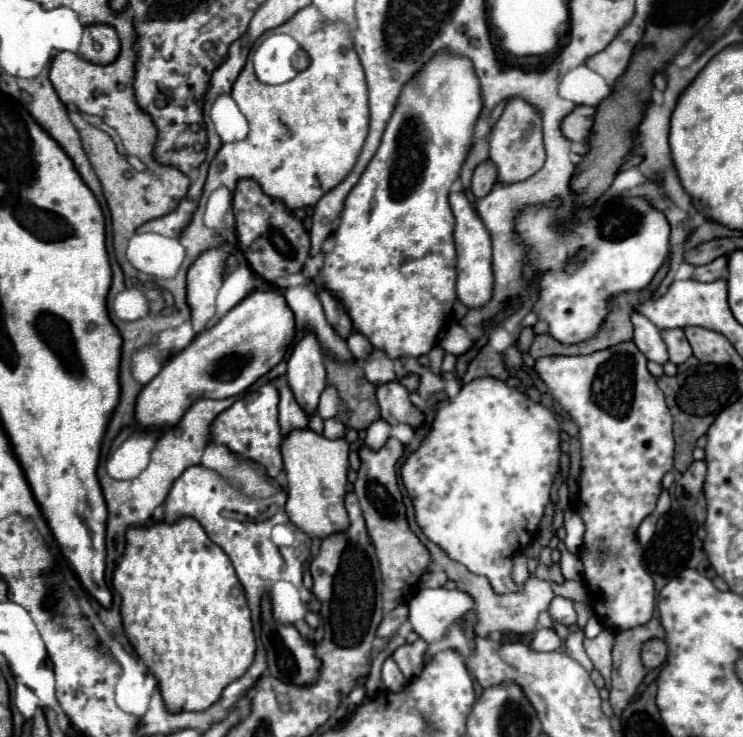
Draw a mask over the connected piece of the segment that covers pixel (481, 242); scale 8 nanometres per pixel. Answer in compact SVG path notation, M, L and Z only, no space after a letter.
M451 192L449 204L455 214L455 244L457 244L457 298L465 306L483 306L491 298L491 234L463 192Z

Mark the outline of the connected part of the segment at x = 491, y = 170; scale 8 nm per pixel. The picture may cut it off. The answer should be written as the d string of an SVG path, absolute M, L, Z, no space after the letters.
M491 160L481 162L475 172L473 172L473 180L471 180L471 190L477 198L487 196L489 190L493 188L493 184L497 182L497 166Z

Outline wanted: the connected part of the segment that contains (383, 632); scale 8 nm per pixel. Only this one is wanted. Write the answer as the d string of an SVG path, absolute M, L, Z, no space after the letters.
M399 604L395 610L387 612L387 614L383 616L379 628L377 628L377 636L379 636L379 638L389 638L389 636L393 636L393 634L399 630L399 626L407 620L407 614L409 614L407 604Z

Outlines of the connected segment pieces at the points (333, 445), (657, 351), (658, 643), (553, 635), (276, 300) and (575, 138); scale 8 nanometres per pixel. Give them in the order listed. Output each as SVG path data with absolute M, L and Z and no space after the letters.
M291 430L283 442L281 442L281 454L283 454L283 470L287 476L287 514L291 522L303 530L309 536L317 536L319 540L327 534L339 532L347 528L347 512L343 506L345 500L345 484L347 484L347 456L349 456L349 444L345 438L327 440L321 434L307 430Z
M631 312L631 322L633 322L633 328L635 328L635 334L633 334L633 342L635 346L653 362L667 362L667 348L665 348L665 342L661 338L661 330L651 322L647 320L643 314L639 312Z
M647 640L641 648L641 660L645 668L657 668L667 656L667 646L663 640Z
M541 628L535 632L531 648L537 652L551 652L551 650L559 650L563 644L563 640L557 636L557 632L553 628Z
M255 290L231 308L211 330L203 330L141 390L135 422L141 428L165 430L175 426L199 398L229 398L241 394L285 356L295 334L293 312L277 292Z
M577 106L573 112L569 112L561 120L563 136L571 142L585 142L589 130L591 130L593 114L595 114L595 108L591 108L591 106Z

